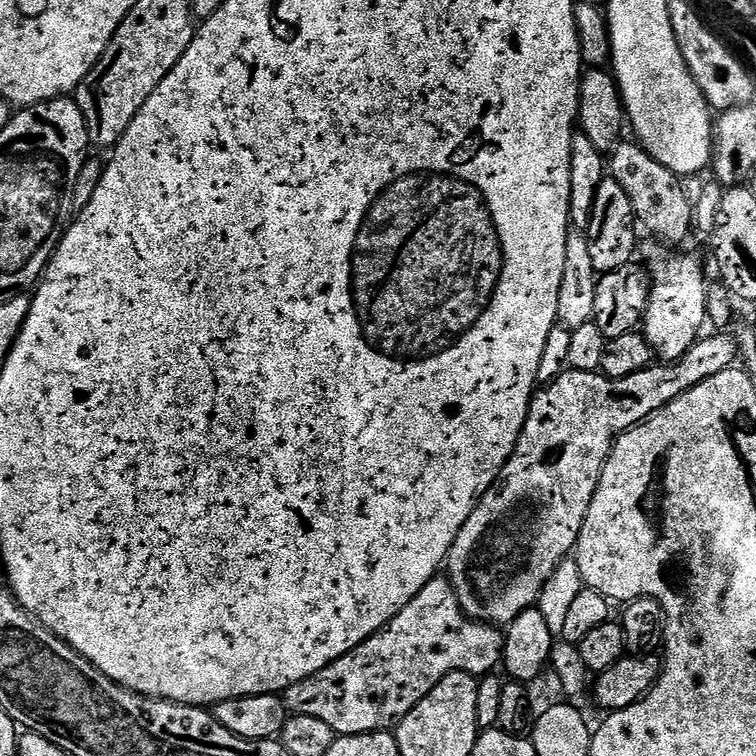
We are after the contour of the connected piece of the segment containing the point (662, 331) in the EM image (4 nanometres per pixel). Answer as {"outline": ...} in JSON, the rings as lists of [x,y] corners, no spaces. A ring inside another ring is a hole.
{"outline":[[[660,242],[651,243],[642,248],[643,263],[651,280],[648,305],[642,321],[642,335],[648,339],[653,353],[661,361],[671,362],[680,360],[682,354],[686,354],[686,350],[690,350],[690,346],[697,343],[705,331],[708,284],[704,280],[704,268],[694,253],[673,250]]]}

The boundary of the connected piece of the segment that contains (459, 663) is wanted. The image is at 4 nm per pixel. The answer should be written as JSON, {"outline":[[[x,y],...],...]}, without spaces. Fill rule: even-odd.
{"outline":[[[437,578],[431,580],[410,603],[408,603],[381,632],[372,637],[342,658],[326,665],[318,674],[290,686],[282,694],[284,705],[293,716],[322,718],[326,726],[336,731],[337,737],[357,736],[367,732],[388,730],[400,721],[446,674],[451,672],[468,672],[477,678],[483,678],[493,671],[492,668],[504,658],[505,633],[497,625],[482,624],[472,620],[462,610],[452,588],[451,580]]]}

